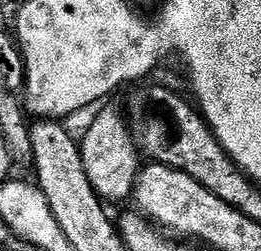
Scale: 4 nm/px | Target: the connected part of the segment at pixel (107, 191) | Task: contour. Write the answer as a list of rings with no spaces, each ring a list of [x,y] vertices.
[[[101,112],[93,120],[93,125],[85,132],[85,137],[80,137],[79,147],[83,160],[83,170],[94,191],[101,197],[102,201],[126,200],[130,199],[133,192],[133,185],[137,183],[137,173],[139,171],[139,153],[129,132],[129,124],[126,117],[120,112]]]

